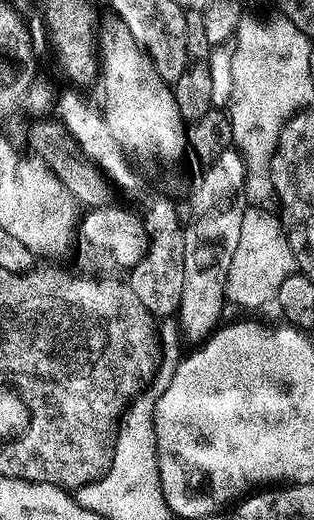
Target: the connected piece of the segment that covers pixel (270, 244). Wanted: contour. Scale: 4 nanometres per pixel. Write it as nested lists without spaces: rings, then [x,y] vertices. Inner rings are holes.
[[[248,206],[242,217],[240,240],[227,275],[227,298],[232,304],[235,302],[243,307],[270,304],[285,277],[297,269],[282,220],[259,207],[262,206]]]

